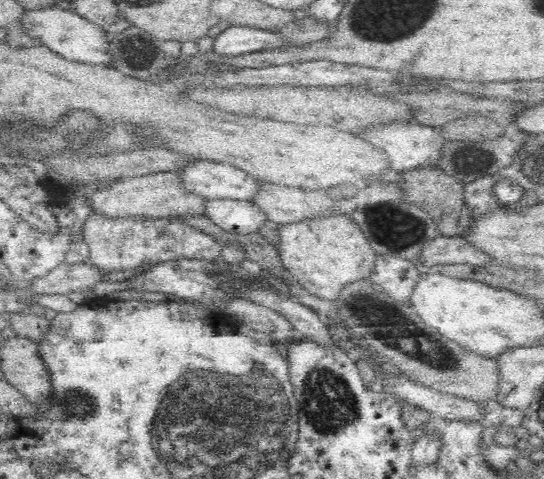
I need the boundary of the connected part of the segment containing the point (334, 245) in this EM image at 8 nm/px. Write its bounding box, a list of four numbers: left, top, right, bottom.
[279,216,378,302]

